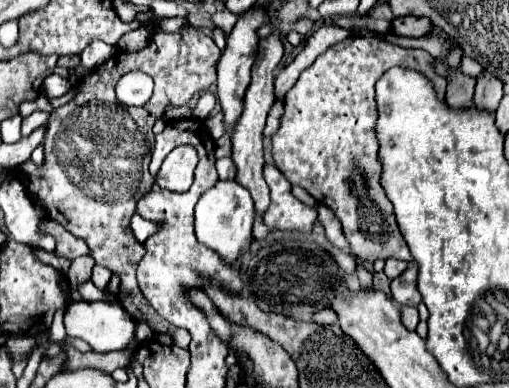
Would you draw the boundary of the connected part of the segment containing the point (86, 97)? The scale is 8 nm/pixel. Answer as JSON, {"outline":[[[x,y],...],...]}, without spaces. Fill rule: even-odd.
{"outline":[[[192,26],[178,34],[154,32],[146,48],[114,54],[114,58],[80,80],[78,94],[66,106],[52,110],[44,138],[44,166],[36,168],[32,162],[22,166],[22,172],[28,178],[28,192],[34,194],[38,204],[44,200],[48,218],[60,222],[76,238],[82,238],[96,264],[106,266],[120,276],[118,302],[126,312],[136,318],[136,322],[146,322],[154,332],[168,334],[172,340],[176,338],[174,344],[180,348],[190,346],[190,334],[174,334],[174,326],[152,310],[136,284],[134,268],[144,254],[144,246],[134,238],[130,218],[136,214],[138,198],[150,192],[150,186],[154,184],[154,178],[148,172],[150,154],[154,150],[154,124],[164,118],[166,106],[186,106],[196,94],[206,92],[216,84],[218,58],[220,48],[214,40]],[[134,70],[154,78],[152,100],[140,108],[128,108],[116,100],[116,82],[126,72]],[[128,114],[134,118],[140,134],[128,134]]]}

